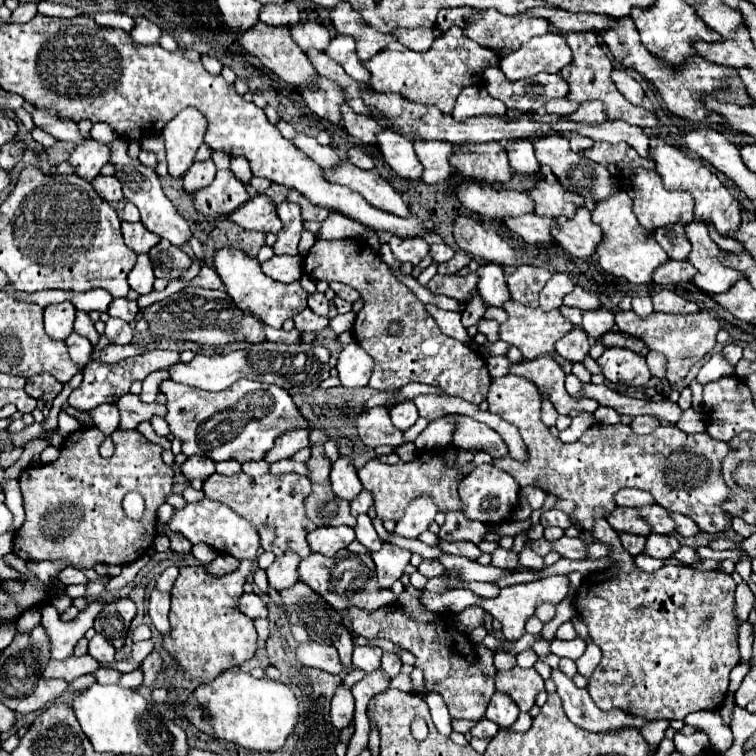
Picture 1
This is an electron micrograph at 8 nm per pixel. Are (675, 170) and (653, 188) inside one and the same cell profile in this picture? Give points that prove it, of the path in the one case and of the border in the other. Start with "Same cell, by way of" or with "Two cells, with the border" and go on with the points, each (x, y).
Two cells, with the border (655, 169), (660, 174), (662, 182), (668, 190), (689, 192), (692, 195), (695, 202), (694, 221)

